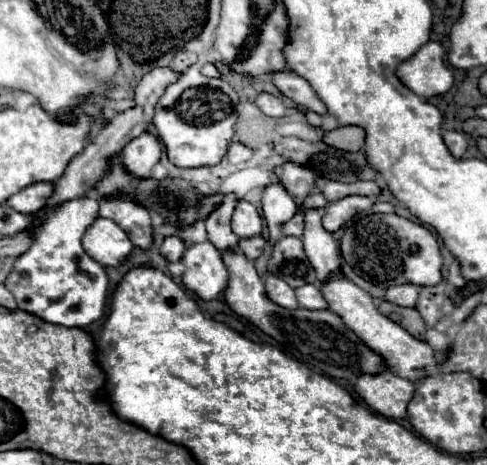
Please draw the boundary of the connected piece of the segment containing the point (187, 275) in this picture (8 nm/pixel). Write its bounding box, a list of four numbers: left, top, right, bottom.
[182,241,228,301]

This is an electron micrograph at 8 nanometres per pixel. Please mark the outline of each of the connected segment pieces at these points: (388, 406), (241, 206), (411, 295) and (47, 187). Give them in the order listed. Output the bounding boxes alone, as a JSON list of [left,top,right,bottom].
[[354,371,416,419],[232,201,262,237],[384,285,418,307],[6,183,52,215]]

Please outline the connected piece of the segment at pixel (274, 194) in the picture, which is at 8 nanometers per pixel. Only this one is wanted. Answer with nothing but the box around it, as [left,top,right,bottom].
[262,181,296,243]

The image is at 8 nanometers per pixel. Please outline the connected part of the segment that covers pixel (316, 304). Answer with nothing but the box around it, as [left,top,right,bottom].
[296,285,328,309]

